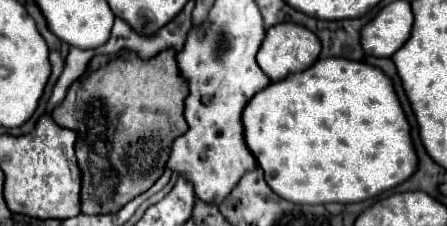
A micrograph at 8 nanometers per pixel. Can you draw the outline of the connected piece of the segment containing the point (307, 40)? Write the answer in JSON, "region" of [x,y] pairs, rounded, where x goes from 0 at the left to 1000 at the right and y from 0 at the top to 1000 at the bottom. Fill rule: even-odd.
{"region":[[[631,102],[631,111],[613,111],[595,137],[586,217],[577,226],[577,288],[582,305],[604,341],[604,358],[631,358],[644,332],[671,323],[676,305],[689,305],[694,288],[707,279],[716,243],[716,181],[707,173],[707,155],[689,128],[680,128],[676,111],[658,111],[658,102]]]}

